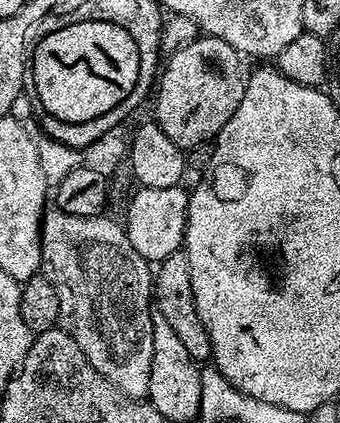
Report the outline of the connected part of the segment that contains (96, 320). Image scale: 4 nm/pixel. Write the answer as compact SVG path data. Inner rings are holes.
M52 207L40 222L40 260L42 275L50 279L60 300L59 324L82 347L82 355L90 359L94 368L118 391L128 397L147 398L150 387L150 363L154 355L154 273L150 263L130 247L119 220L111 221L108 215L79 217Z

